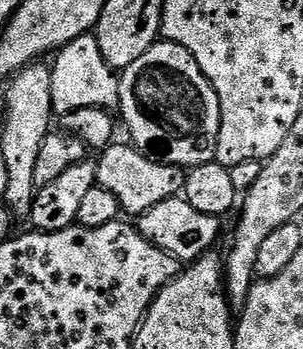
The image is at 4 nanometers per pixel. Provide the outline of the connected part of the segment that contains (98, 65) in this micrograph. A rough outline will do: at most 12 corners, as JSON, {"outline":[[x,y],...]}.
{"outline":[[95,33],[63,46],[51,63],[52,108],[111,111],[120,79]]}

